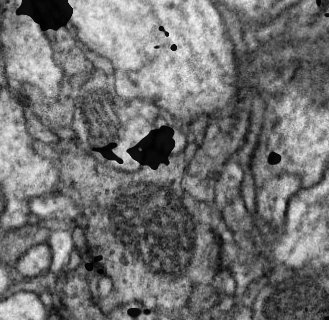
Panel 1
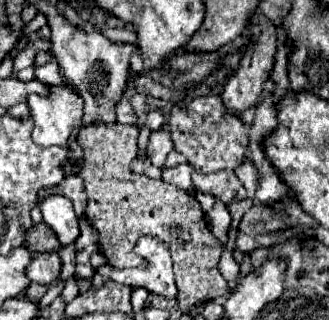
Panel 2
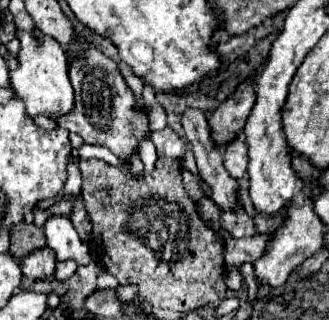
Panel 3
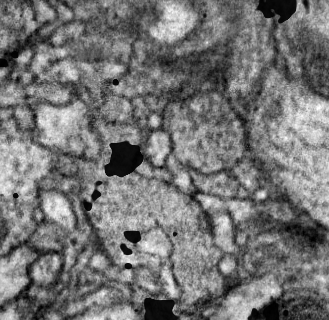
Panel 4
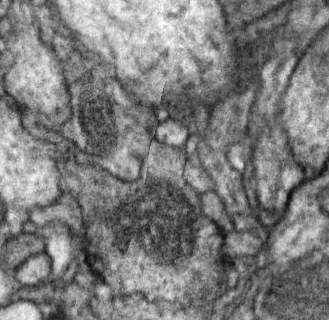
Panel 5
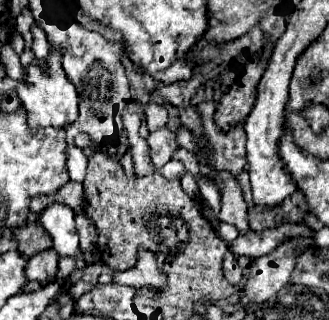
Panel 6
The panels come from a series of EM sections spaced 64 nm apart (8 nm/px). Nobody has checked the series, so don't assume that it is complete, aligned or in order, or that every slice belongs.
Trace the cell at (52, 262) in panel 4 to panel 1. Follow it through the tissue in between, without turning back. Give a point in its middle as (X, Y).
(37, 259)

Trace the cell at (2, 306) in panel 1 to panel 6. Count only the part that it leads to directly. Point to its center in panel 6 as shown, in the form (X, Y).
(23, 311)

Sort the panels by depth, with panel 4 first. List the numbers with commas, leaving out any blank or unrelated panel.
4, 2, 6, 3, 5, 1

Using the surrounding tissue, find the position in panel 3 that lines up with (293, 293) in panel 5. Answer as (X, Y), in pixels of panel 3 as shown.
(291, 301)

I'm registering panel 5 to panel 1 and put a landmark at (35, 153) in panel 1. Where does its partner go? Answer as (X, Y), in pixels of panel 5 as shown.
(33, 161)

